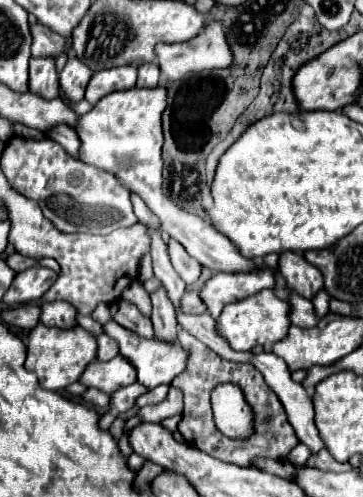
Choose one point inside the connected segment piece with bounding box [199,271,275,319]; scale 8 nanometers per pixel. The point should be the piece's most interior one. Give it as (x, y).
(223, 288)

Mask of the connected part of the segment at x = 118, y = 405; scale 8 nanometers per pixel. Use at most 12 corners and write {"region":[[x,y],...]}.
{"region":[[141,383],[127,385],[111,397],[117,413],[135,407],[137,397],[149,389]]}

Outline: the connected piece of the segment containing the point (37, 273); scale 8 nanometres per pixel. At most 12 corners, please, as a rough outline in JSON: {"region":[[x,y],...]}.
{"region":[[35,265],[15,275],[3,295],[9,307],[39,301],[57,273]]}

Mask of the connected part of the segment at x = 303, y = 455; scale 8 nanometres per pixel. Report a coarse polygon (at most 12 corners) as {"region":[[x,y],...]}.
{"region":[[301,443],[287,455],[297,467],[303,467],[311,453]]}

